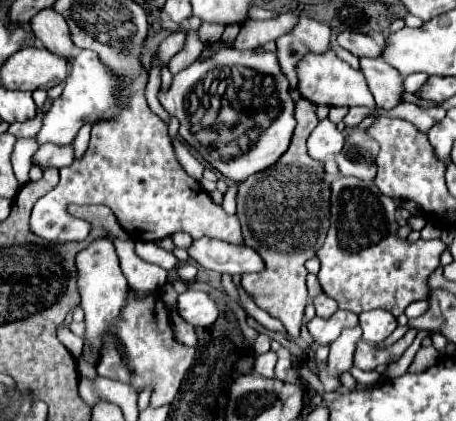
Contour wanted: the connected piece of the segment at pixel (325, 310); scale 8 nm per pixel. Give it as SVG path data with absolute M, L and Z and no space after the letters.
M326 294L316 296L312 302L314 302L314 306L316 306L316 314L322 316L322 318L328 318L328 316L332 316L332 314L338 310L336 302L334 302L332 298L328 298Z

